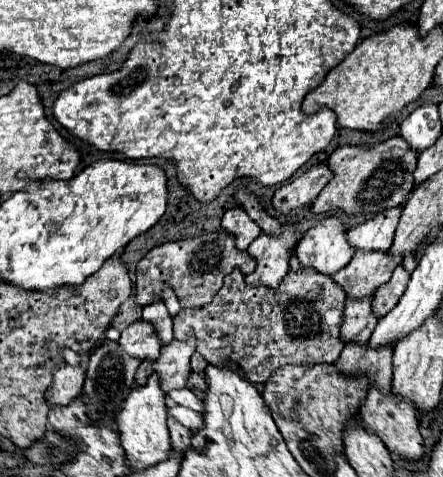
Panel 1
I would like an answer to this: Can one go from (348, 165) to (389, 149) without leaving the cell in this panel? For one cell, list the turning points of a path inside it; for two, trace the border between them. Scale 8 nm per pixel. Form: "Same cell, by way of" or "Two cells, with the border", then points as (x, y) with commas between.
Same cell, by way of (368, 157)

